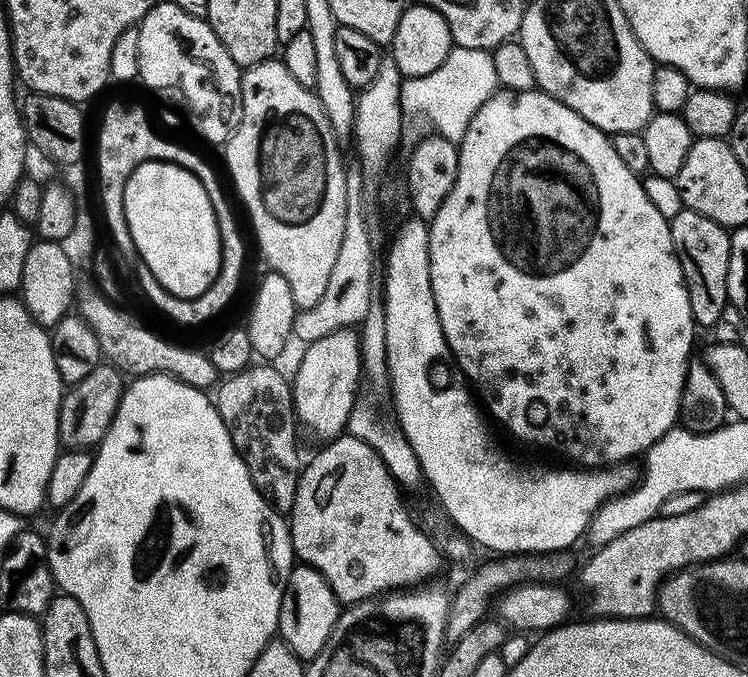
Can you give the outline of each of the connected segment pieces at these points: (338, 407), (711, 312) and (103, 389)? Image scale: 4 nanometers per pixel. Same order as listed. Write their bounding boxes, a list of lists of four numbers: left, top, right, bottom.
[[291,327,362,442],[670,208,730,327],[60,362,125,450]]

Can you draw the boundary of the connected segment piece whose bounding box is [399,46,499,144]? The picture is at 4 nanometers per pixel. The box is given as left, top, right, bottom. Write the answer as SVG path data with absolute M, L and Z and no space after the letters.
M454 46L450 54L446 56L445 62L442 62L442 65L438 66L433 73L424 76L405 77L403 79L399 102L405 117L423 115L432 124L433 128L431 129L437 135L456 144L465 136L474 114L489 100L498 87L493 58L487 49Z

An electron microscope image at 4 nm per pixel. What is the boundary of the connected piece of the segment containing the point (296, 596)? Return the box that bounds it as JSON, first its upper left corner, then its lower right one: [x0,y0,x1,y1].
[279,566,342,661]

